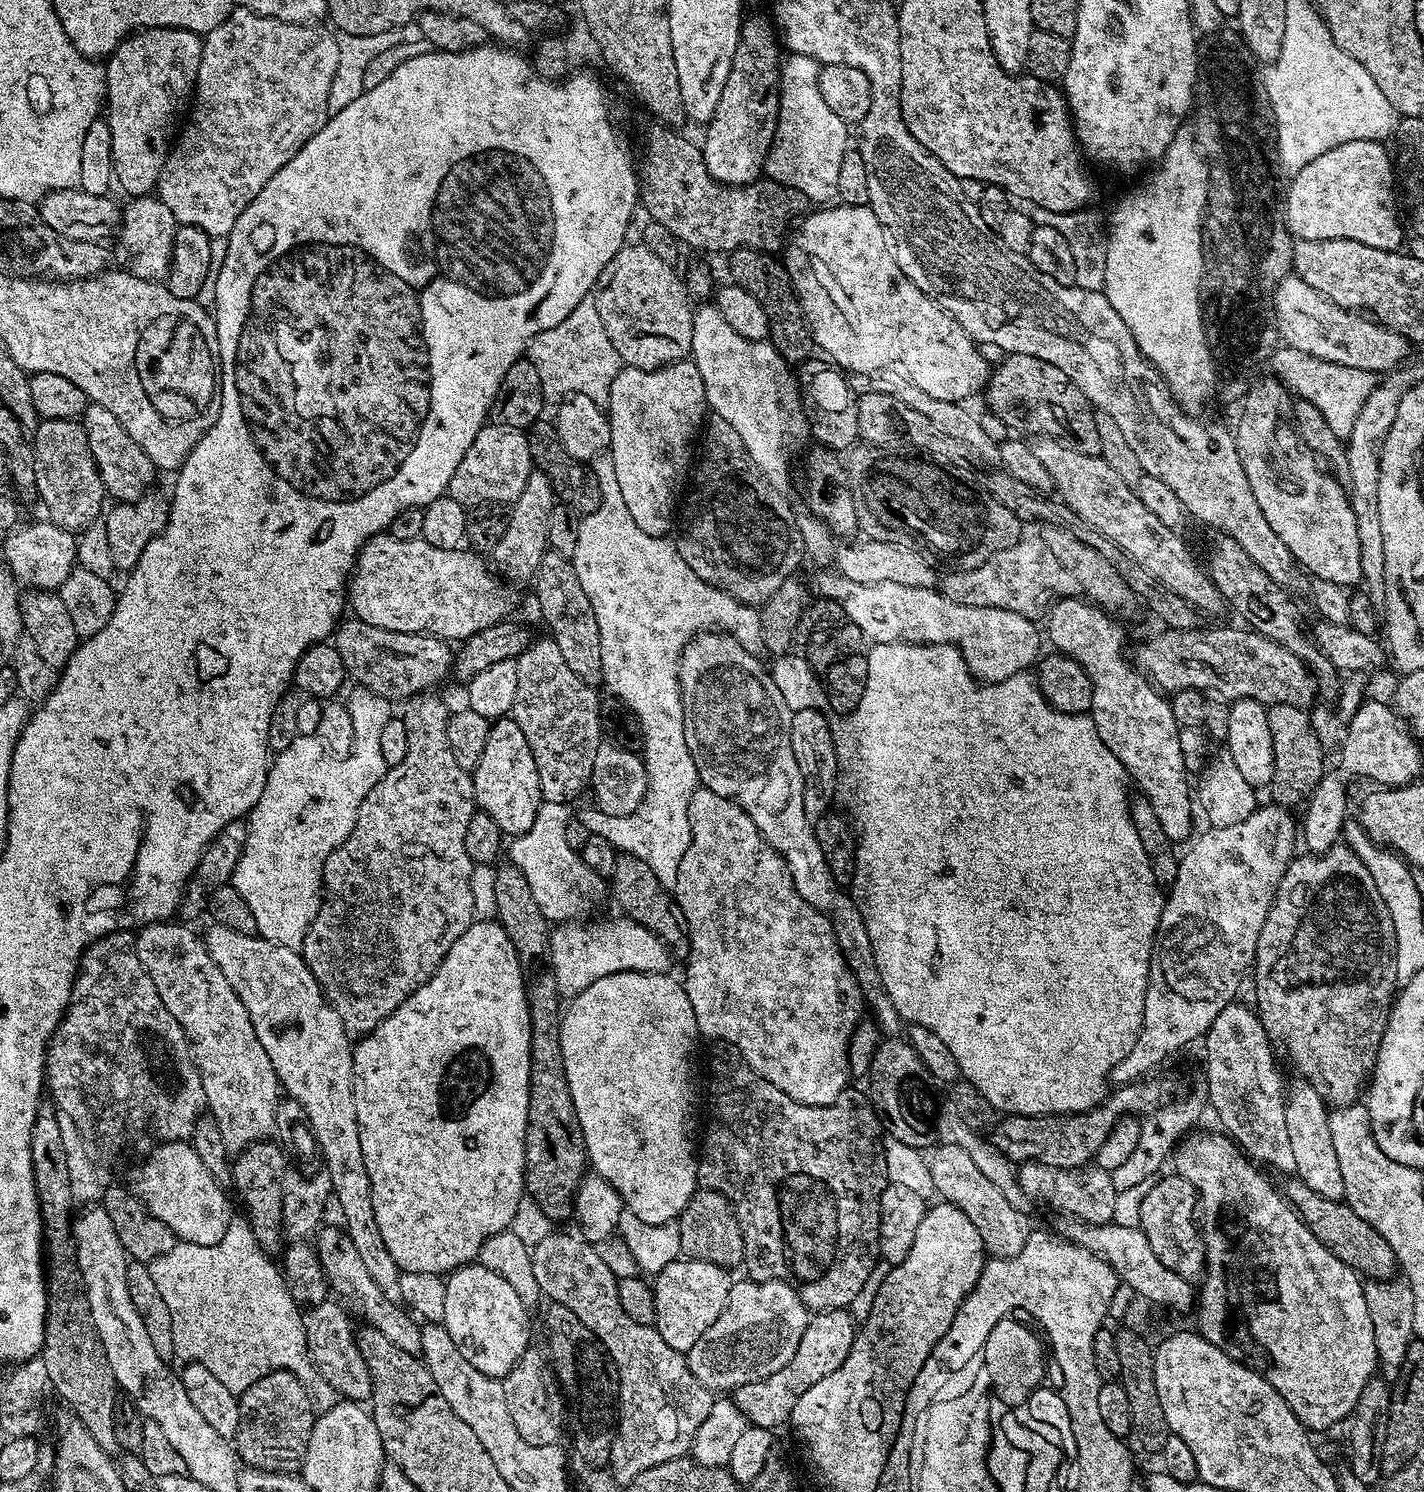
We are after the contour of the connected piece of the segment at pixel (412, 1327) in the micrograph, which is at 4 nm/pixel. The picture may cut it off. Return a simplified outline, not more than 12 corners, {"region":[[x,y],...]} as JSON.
{"region":[[347,1231],[314,1243],[337,1297],[360,1303],[371,1327],[420,1356],[421,1325],[382,1294]]}

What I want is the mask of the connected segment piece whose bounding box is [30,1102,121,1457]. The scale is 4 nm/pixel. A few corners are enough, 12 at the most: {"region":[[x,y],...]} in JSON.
{"region":[[57,1109],[30,1152],[46,1257],[51,1391],[106,1455],[118,1385],[78,1266]]}

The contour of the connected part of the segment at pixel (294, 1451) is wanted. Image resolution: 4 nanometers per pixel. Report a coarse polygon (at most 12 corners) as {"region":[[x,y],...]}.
{"region":[[292,1372],[239,1393],[241,1465],[299,1473],[317,1418]]}

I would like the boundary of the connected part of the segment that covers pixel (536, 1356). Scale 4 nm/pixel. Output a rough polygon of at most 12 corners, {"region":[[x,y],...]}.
{"region":[[530,1346],[503,1377],[506,1406],[530,1446],[566,1432],[549,1357]]}

